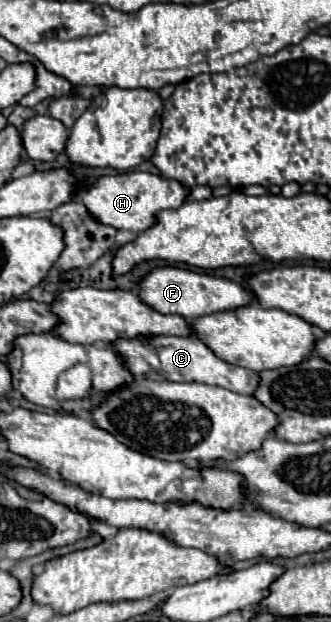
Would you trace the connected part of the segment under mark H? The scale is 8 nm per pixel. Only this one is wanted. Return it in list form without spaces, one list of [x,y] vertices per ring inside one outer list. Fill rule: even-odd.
[[[124,172],[116,176],[88,178],[88,182],[92,182],[92,186],[88,186],[80,198],[84,200],[84,206],[88,206],[90,214],[108,226],[136,234],[154,226],[160,210],[180,208],[190,194],[190,188],[182,186],[178,180],[168,180],[150,172]]]

